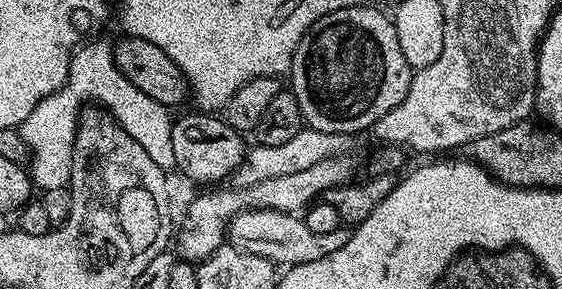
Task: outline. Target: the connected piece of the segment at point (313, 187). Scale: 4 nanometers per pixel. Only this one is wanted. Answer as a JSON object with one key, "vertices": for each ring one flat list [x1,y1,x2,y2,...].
{"vertices":[[333,157,326,161,318,161,318,165,310,165,310,169,302,169,300,173,290,173,286,177,270,177,266,181,258,181,258,185,250,185,232,191,208,189,188,207,184,215,184,224,179,224,179,254,188,261,203,261,210,258,225,242,229,223,240,211,248,208,258,210,280,210,300,213,305,210,326,189,340,187,353,178,352,163,348,157]]}

